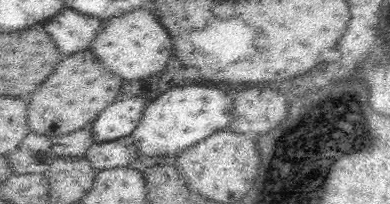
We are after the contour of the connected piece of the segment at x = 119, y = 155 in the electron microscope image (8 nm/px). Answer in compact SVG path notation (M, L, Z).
M132 136L114 141L91 145L85 153L85 159L98 170L114 169L130 165L138 155L138 148Z

